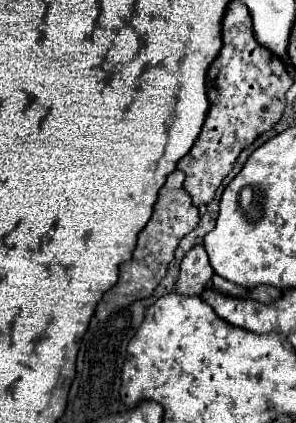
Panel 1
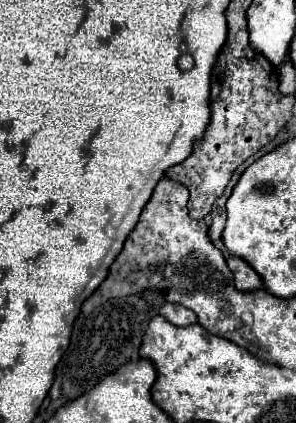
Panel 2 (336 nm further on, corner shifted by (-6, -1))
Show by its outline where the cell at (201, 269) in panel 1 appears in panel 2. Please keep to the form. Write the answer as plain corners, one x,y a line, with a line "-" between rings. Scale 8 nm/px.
165,302
159,310
161,316
165,316
167,320
171,320
173,324
177,326
189,326
193,322
197,322
197,316
195,312
191,312
189,308
185,308
183,304
171,304
171,302

